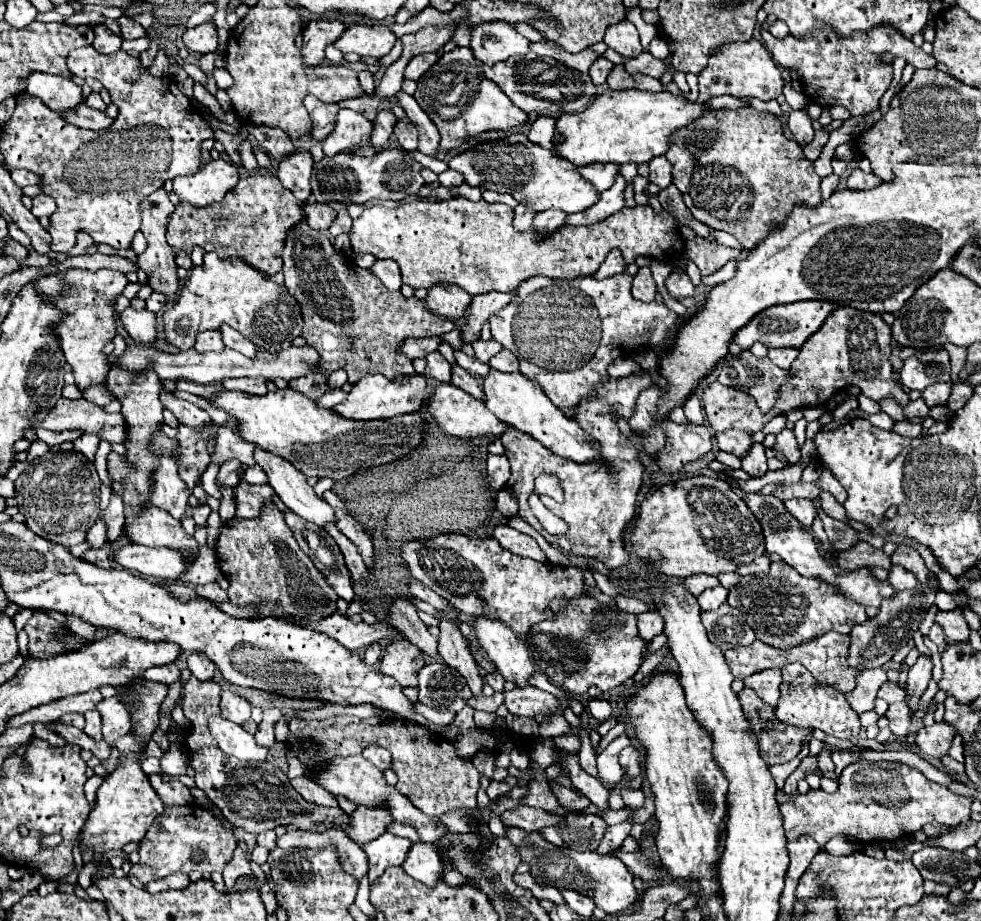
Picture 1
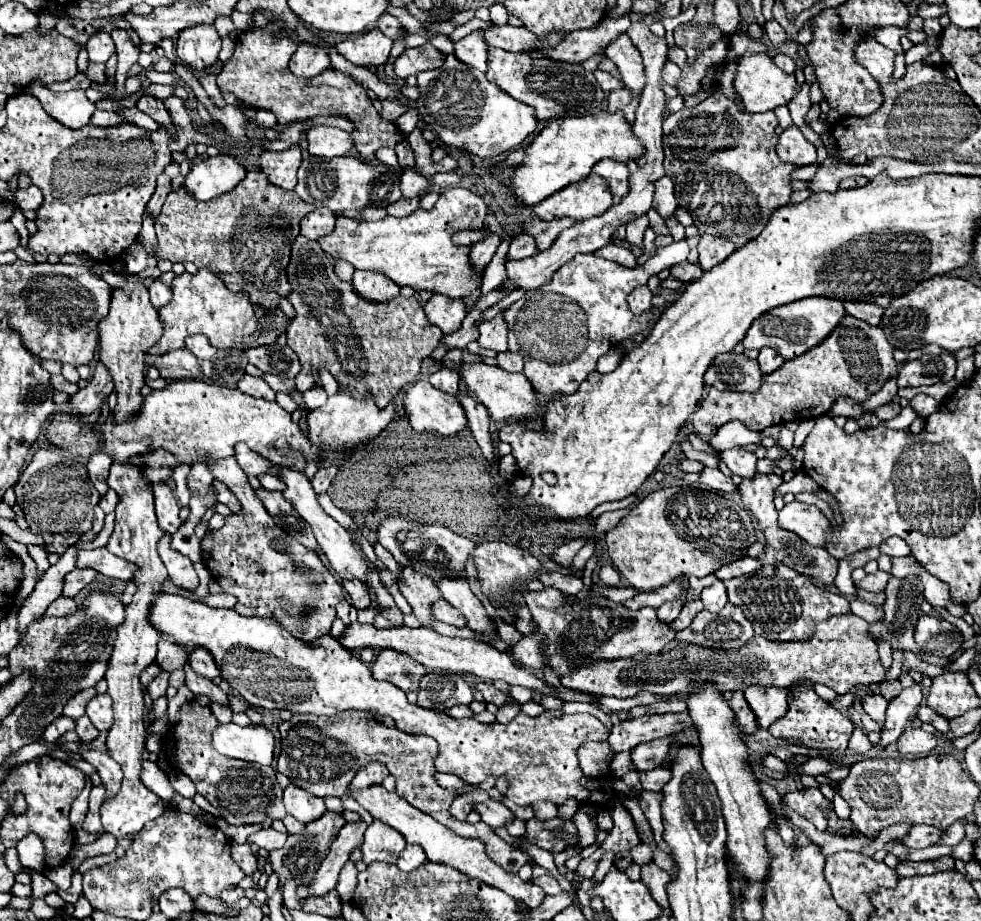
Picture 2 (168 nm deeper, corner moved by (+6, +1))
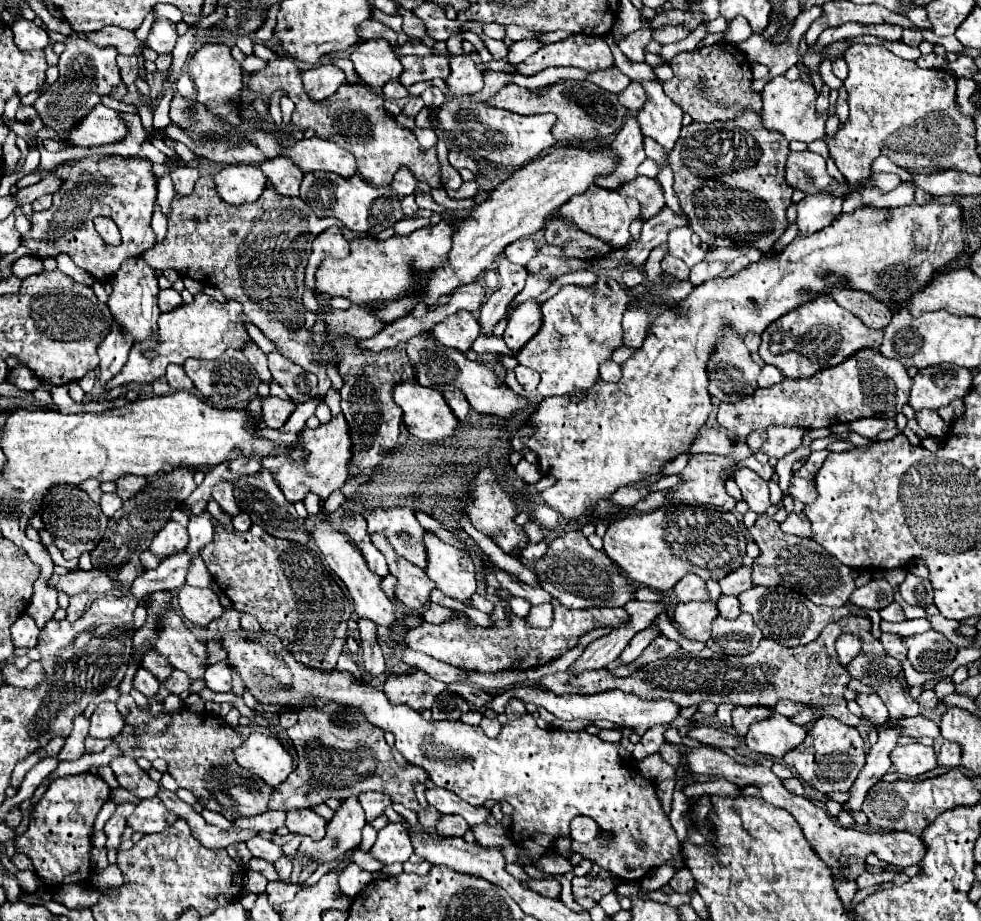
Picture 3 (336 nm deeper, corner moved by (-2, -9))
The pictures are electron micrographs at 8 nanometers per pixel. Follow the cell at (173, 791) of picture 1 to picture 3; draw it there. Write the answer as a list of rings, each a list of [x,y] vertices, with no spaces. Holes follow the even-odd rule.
[[[114,757],[110,761],[110,769],[116,773],[118,783],[132,791],[136,797],[146,799],[146,797],[154,797],[158,793],[158,783],[152,781],[148,777],[148,773],[144,769],[140,769],[140,765],[134,759],[128,757]]]

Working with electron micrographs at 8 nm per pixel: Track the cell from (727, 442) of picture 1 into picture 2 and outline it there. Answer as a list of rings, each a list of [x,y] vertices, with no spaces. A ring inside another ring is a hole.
[[[744,447],[728,449],[720,453],[722,461],[728,465],[728,469],[740,477],[754,477],[756,475],[756,453],[746,451]]]

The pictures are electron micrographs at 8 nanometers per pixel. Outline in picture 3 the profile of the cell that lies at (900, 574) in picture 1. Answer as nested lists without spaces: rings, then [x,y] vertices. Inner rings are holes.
[[[872,579],[868,585],[854,589],[850,603],[862,609],[880,611],[894,601],[894,587],[886,579]]]

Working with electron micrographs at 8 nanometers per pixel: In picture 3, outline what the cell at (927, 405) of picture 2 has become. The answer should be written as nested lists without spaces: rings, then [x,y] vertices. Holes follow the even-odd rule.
[[[928,409],[918,411],[918,413],[916,413],[916,421],[918,421],[918,425],[920,425],[926,433],[930,433],[932,437],[944,439],[944,437],[948,435],[948,425],[942,421],[942,417],[940,417],[936,411],[928,411]]]

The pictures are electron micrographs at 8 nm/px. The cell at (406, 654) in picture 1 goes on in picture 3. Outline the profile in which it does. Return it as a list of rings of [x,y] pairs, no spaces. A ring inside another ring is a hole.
[[[416,671],[412,675],[388,677],[384,681],[384,693],[392,705],[408,705],[414,711],[422,713],[432,707],[434,699],[446,689],[444,683],[432,679],[424,671]]]

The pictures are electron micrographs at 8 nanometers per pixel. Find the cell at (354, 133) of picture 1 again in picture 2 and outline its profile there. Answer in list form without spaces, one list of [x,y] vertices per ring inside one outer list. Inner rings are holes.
[[[312,127],[306,139],[308,139],[308,153],[316,157],[334,159],[338,155],[350,155],[354,151],[352,135],[338,127]]]

